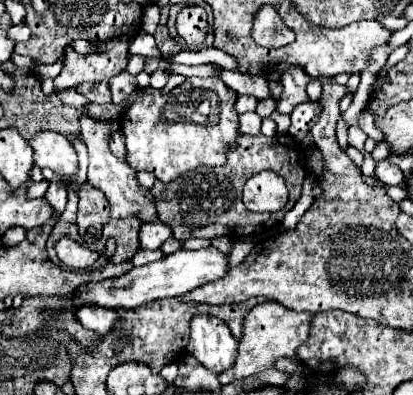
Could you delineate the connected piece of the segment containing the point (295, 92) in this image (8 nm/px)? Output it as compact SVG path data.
M289 67L283 75L281 75L281 99L277 101L277 113L281 115L291 115L291 111L299 105L299 103L309 103L309 95L305 91L307 83L311 79L307 79L303 75L303 71L299 71L299 67Z

